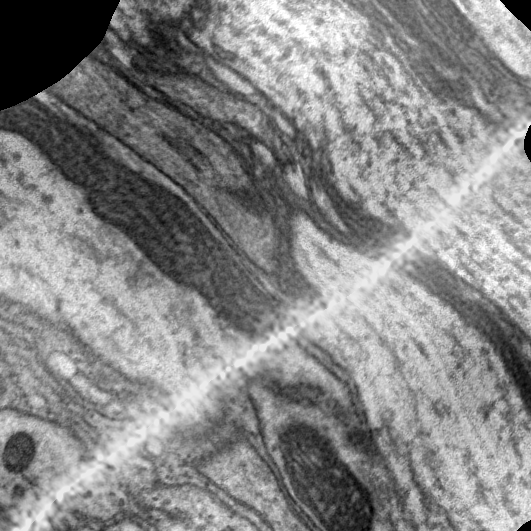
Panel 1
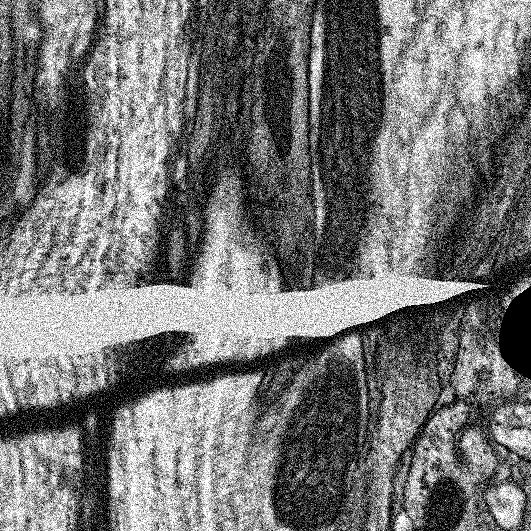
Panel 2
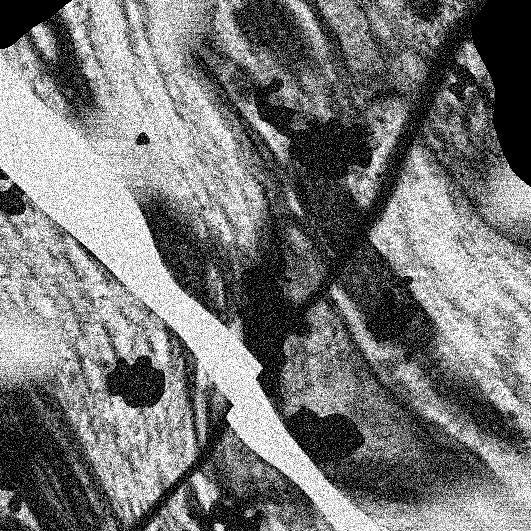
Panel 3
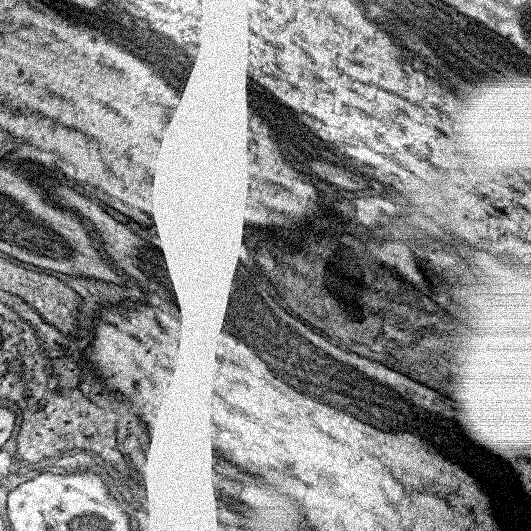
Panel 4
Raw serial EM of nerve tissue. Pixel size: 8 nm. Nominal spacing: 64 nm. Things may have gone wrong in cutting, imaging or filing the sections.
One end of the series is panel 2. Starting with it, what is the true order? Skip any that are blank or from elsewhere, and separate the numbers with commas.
2, 1, 4, 3

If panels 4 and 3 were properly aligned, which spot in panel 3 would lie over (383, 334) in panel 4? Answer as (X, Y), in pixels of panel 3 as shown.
(318, 355)

